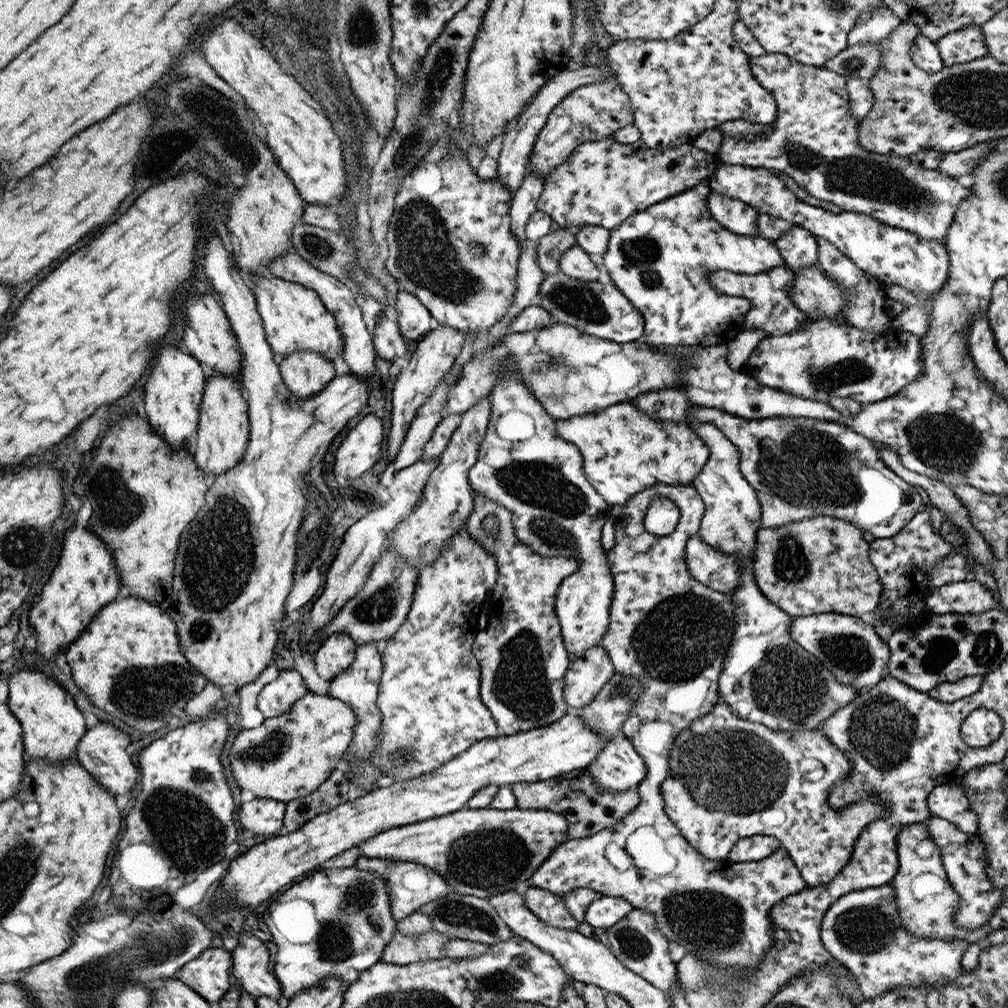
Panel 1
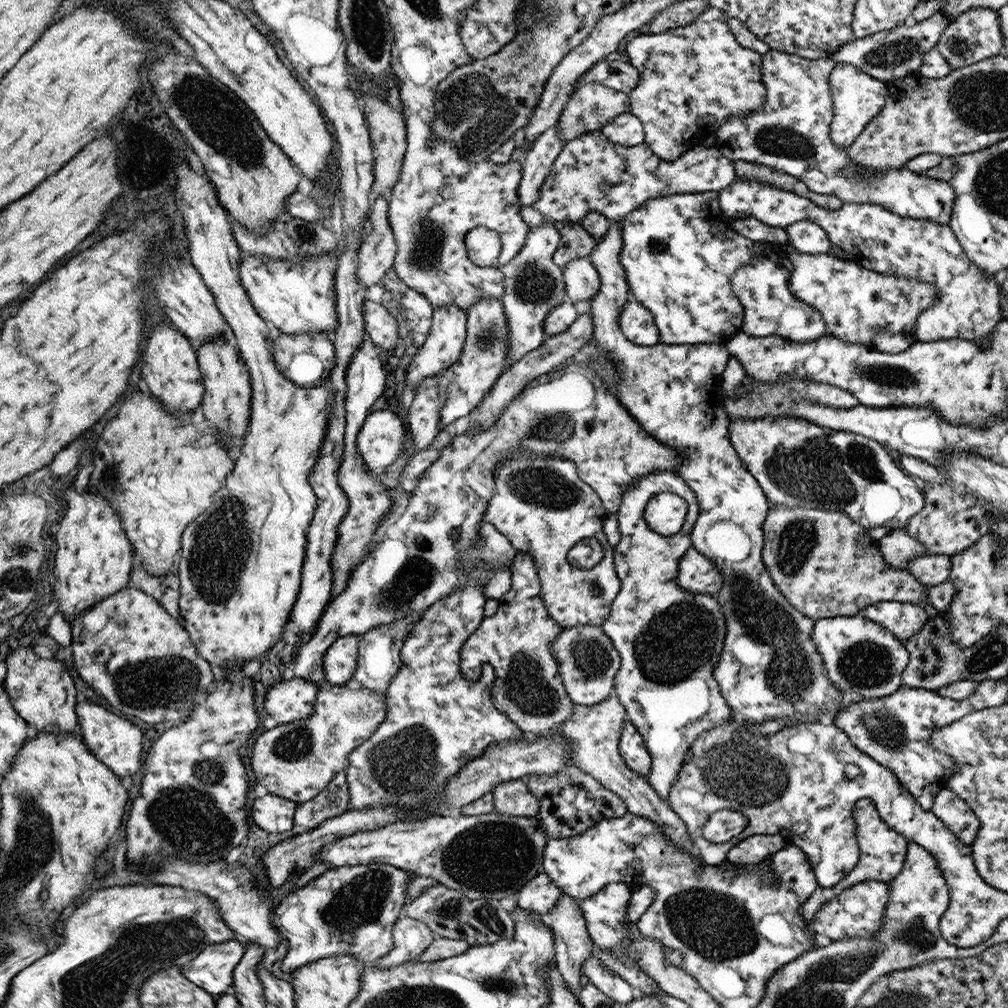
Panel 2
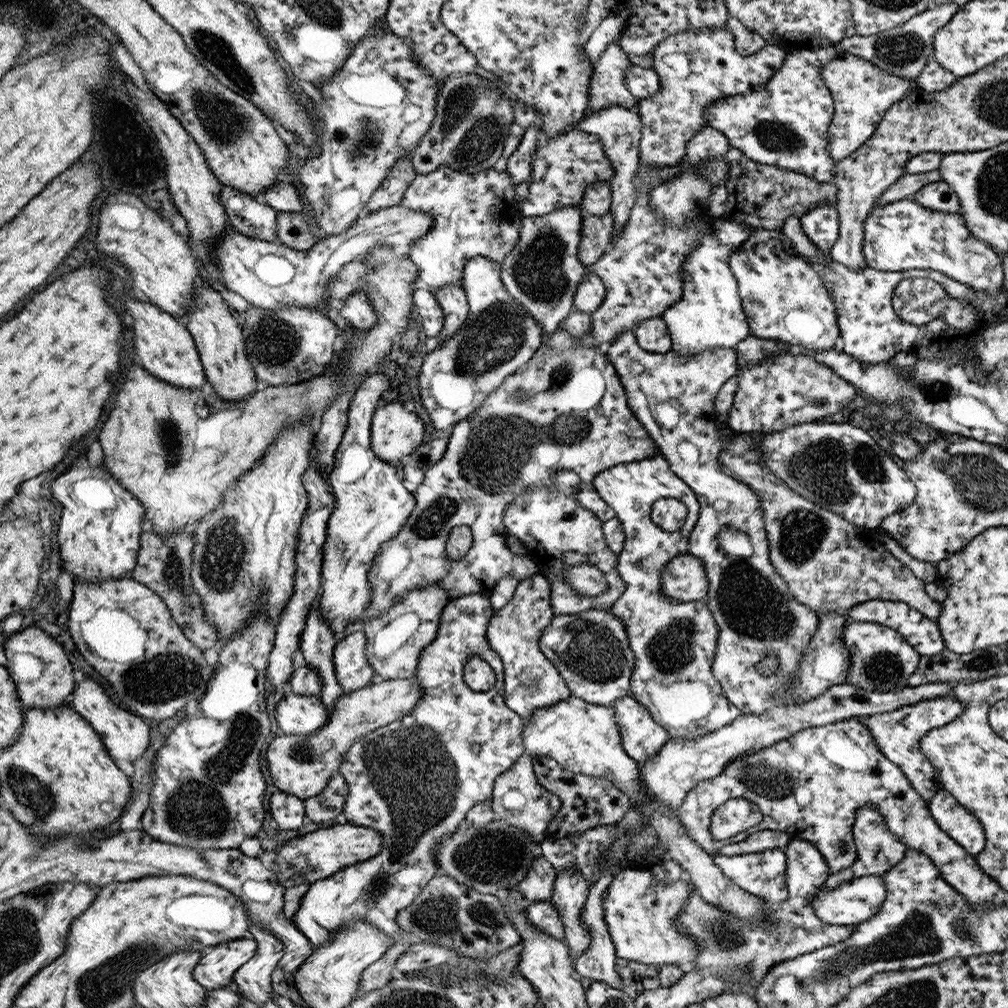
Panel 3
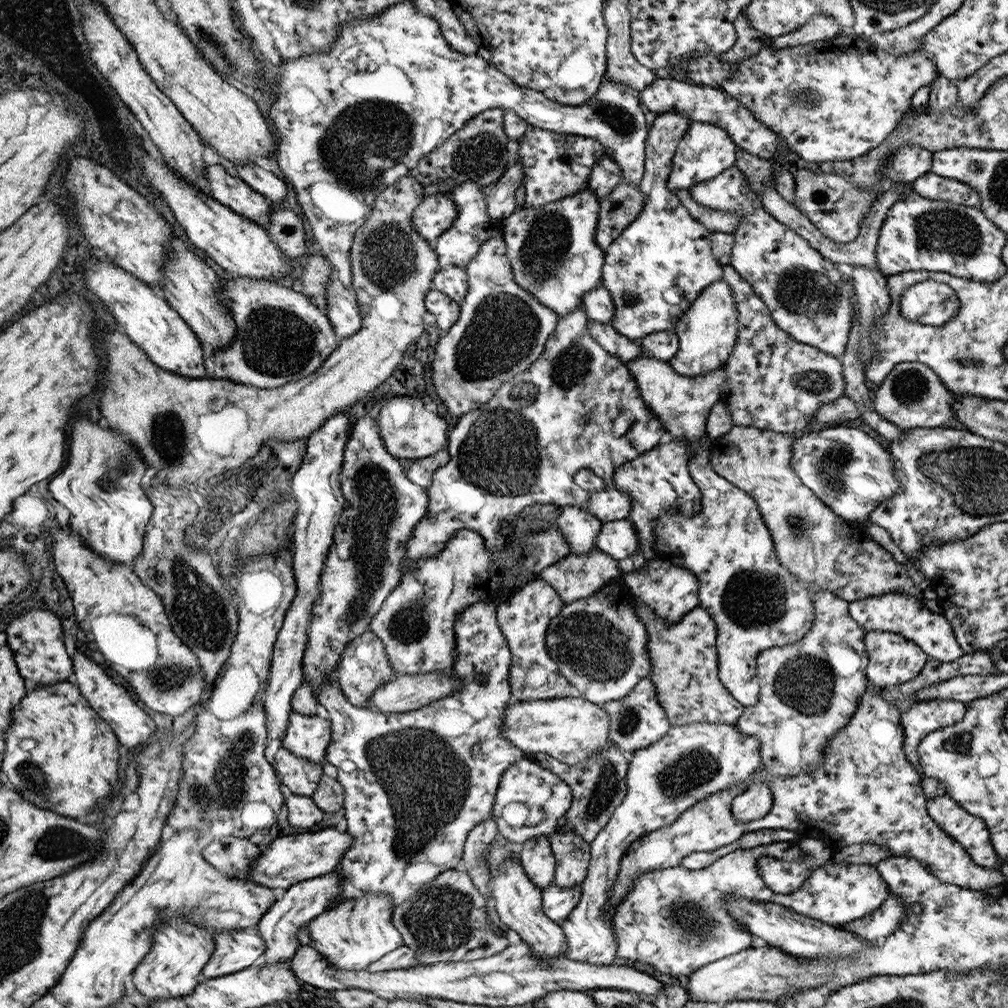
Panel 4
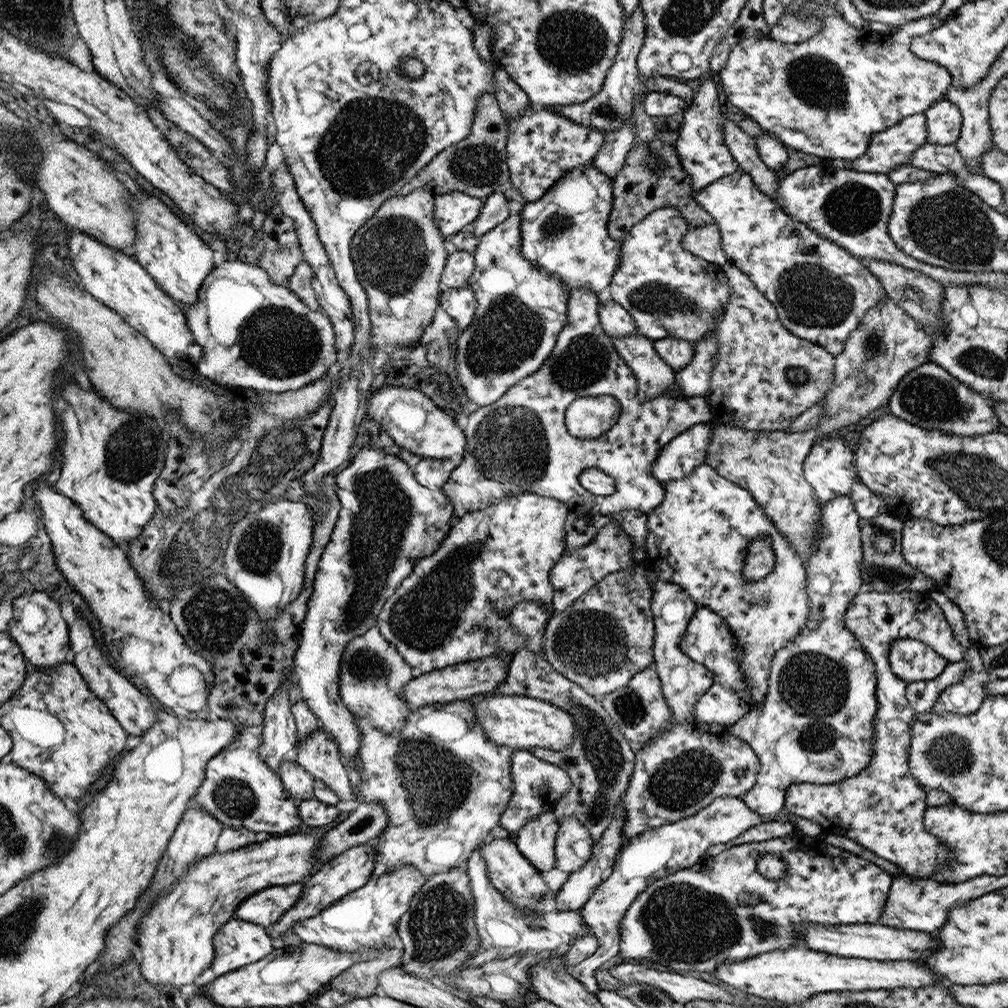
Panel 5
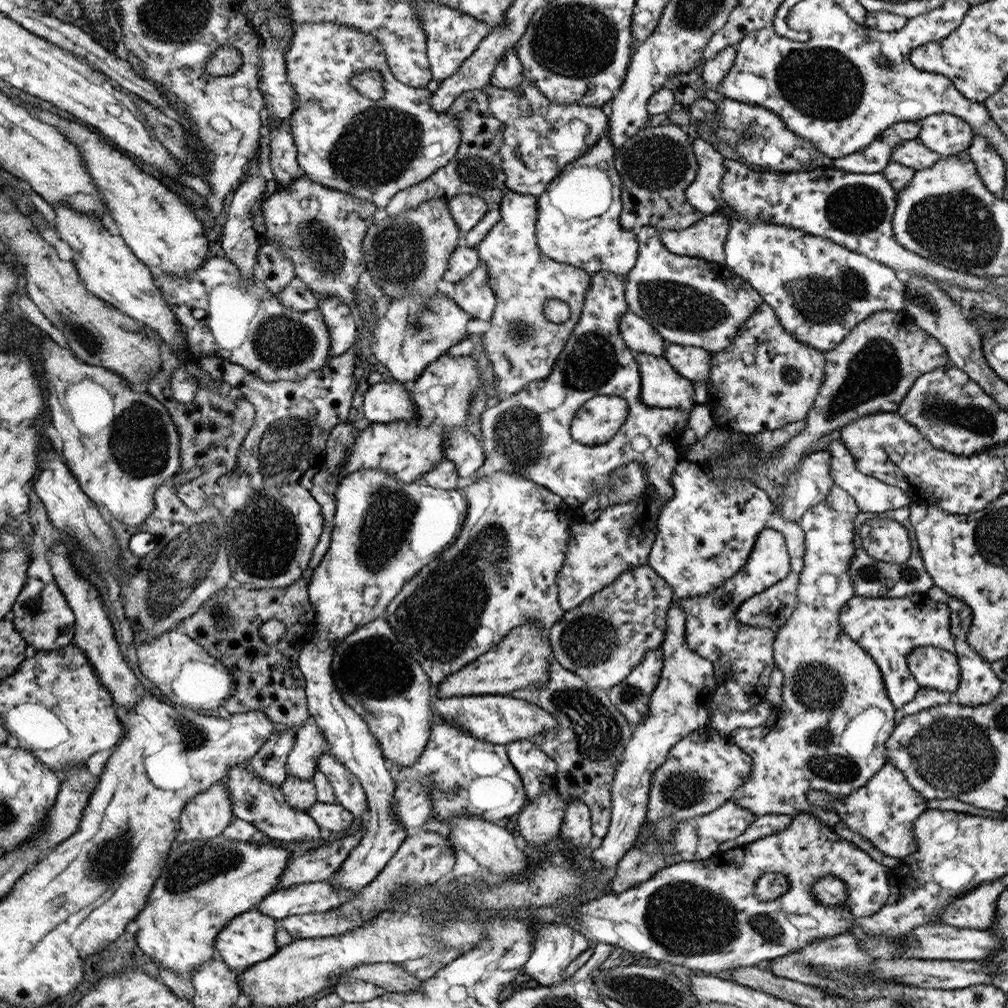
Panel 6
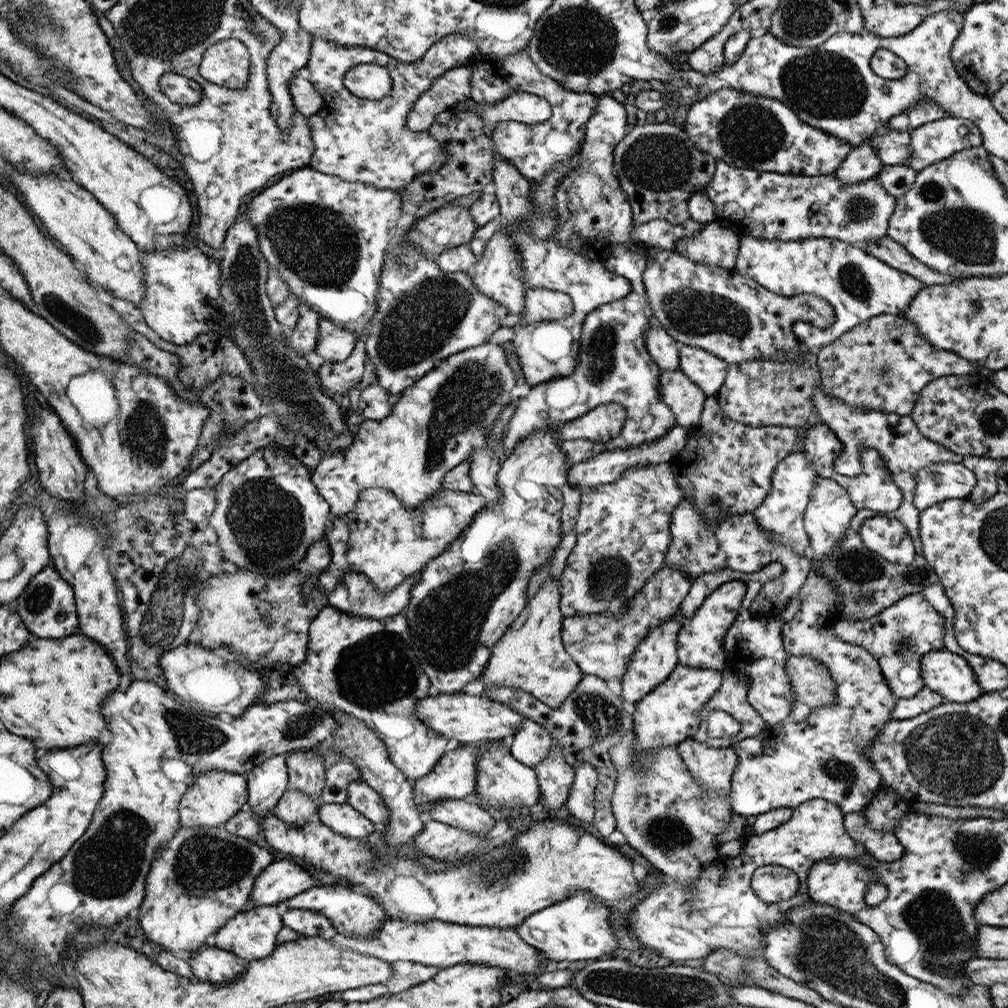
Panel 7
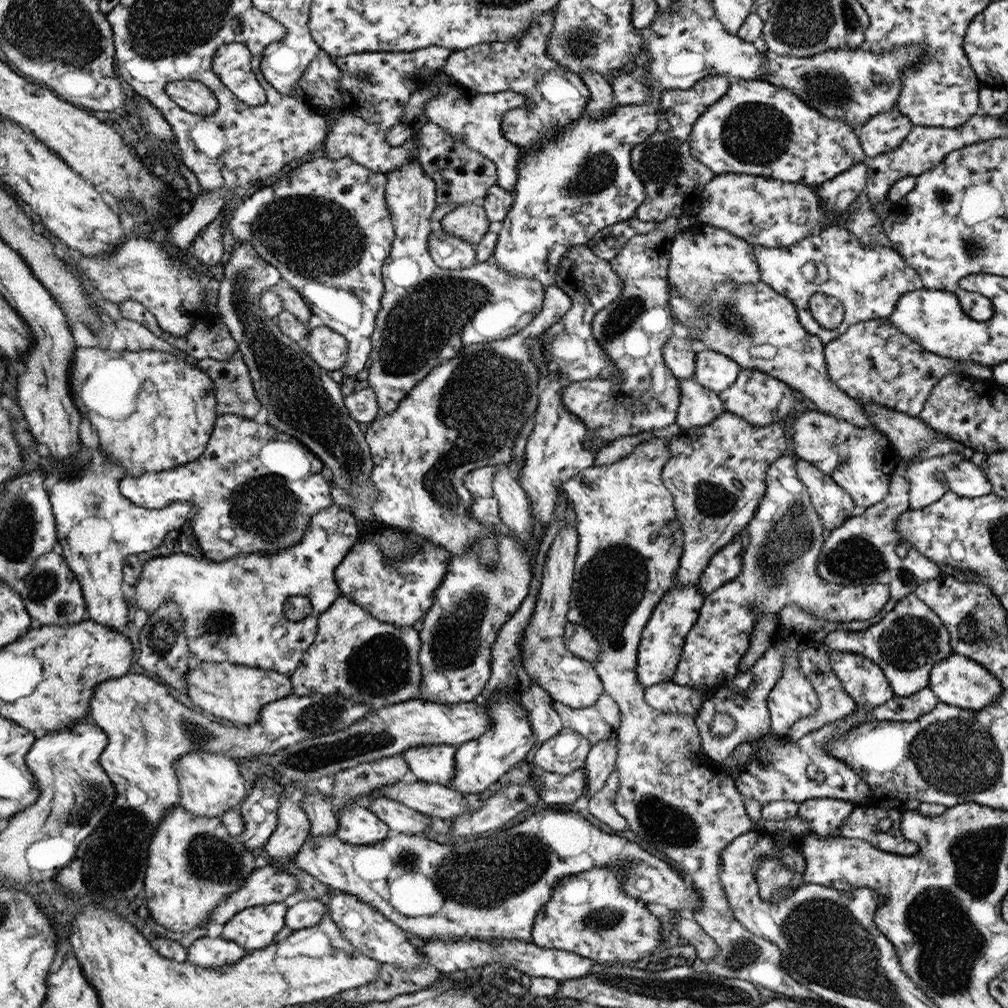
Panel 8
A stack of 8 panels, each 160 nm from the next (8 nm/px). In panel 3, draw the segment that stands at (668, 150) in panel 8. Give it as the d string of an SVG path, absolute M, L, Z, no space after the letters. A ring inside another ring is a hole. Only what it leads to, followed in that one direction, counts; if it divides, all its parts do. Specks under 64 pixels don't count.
M736 148L726 152L725 158L730 168L726 183L728 196L725 210L714 213L716 218L748 223L754 229L774 230L781 229L790 216L802 217L808 209L837 202L837 188L832 183L818 183L791 170L754 162ZM610 212L598 217L592 214L585 216L578 259L585 266L592 266L603 257L611 245L611 234L616 224L616 218L612 217Z

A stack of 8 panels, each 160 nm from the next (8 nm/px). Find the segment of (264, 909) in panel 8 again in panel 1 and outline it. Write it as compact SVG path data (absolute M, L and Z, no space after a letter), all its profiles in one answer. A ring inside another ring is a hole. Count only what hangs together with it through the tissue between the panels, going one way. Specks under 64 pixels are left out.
M210 947L187 962L174 977L187 983L192 990L215 1006L232 988L232 968L234 962L230 951L222 947Z

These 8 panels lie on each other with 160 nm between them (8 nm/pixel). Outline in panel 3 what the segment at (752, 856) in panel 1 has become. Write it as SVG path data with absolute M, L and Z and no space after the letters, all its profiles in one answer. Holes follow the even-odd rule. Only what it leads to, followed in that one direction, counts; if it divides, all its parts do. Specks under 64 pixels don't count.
M776 830L758 831L748 838L736 841L734 844L724 846L712 854L712 858L722 856L740 856L742 854L756 854L770 849L786 848L790 844L791 835Z

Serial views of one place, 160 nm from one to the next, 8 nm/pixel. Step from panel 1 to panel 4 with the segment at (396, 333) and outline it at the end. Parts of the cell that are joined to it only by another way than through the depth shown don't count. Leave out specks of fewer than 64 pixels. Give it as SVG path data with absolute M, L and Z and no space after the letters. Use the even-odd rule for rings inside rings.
M336 277L327 284L328 319L331 320L340 340L356 334L362 327L362 318L354 291L344 286Z

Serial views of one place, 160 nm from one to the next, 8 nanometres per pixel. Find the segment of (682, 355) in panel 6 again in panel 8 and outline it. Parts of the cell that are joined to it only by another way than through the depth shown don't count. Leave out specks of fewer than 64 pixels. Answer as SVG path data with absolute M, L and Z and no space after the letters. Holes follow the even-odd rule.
M697 348L693 378L716 394L730 388L738 380L741 370L742 365L727 355Z

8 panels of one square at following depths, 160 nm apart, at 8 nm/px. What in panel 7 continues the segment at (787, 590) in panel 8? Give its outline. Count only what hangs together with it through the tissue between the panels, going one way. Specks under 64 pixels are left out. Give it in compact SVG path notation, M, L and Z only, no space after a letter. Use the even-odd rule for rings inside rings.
M792 453L780 461L771 478L771 490L753 514L764 528L769 539L778 545L792 547L799 555L807 556L810 551L810 535L806 531L806 510L815 490L817 470L802 453ZM744 581L727 582L711 593L693 618L685 620L678 638L679 664L706 668L706 670L718 670L718 672L728 669L728 655L724 653L723 638L738 618L738 609L746 592L747 586Z

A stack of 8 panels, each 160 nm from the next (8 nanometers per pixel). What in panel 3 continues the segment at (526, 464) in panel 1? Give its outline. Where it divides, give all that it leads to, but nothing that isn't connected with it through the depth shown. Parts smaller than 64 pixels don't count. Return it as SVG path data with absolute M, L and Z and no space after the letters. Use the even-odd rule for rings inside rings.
M581 206L562 207L540 217L524 217L520 240L512 254L502 261L504 288L540 323L543 342L547 342L549 334L558 330L564 318L575 310L576 289L591 272L591 267L578 259L585 217ZM559 470L553 476L553 485L532 485L524 494L519 494L507 504L503 516L504 526L508 534L516 536L524 542L527 558L533 559L542 575L550 583L552 610L555 614L576 614L588 610L609 610L622 596L626 583L619 574L619 555L610 550L603 533L603 522L587 507L580 504L575 497L582 484L579 474L573 470ZM577 564L593 564L598 566L607 577L608 590L598 597L588 597L566 584L559 574Z

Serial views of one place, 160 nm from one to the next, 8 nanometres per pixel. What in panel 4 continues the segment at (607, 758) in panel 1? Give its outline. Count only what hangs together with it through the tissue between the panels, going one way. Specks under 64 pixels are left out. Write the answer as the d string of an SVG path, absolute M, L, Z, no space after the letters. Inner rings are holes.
M650 676L644 677L627 697L623 697L620 701L606 703L603 710L609 714L608 718L611 720L611 741L627 755L655 744L671 730L672 725L668 721L667 711L658 700L656 683L650 681Z

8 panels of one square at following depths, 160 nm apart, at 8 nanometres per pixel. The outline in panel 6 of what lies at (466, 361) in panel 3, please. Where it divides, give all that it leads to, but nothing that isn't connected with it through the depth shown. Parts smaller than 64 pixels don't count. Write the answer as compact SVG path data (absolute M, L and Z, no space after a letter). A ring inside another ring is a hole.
M507 187L502 193L500 221L488 231L476 250L479 260L487 266L489 282L496 295L490 330L481 338L483 352L494 373L492 386L505 397L519 393L532 381L546 378L552 372L558 355L582 317L591 274L583 268L556 262L540 251L535 236L539 198L512 192ZM553 298L559 298L571 307L572 316L567 322L555 324L546 318L545 304Z

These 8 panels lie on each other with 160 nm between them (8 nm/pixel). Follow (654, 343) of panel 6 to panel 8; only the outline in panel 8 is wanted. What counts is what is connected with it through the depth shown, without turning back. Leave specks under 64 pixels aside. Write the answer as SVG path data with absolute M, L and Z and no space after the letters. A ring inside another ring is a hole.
M672 335L663 346L663 359L678 379L692 379L695 371L696 344Z

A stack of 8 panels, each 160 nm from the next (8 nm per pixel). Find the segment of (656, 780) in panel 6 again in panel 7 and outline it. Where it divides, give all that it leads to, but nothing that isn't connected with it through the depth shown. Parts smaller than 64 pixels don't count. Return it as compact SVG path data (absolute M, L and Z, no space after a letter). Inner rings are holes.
M692 738L679 743L677 749L691 776L708 793L730 794L731 781L739 766L739 755L731 746L707 747Z

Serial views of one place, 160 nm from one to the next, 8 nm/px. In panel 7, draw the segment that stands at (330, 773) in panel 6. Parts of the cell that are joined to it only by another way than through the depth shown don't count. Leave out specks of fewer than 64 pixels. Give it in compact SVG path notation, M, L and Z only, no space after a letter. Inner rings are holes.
M356 779L348 786L348 802L356 810L360 811L366 818L371 819L373 823L387 825L389 810L384 805L384 799L380 797L379 792L374 791L367 783Z

